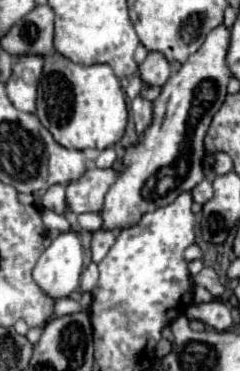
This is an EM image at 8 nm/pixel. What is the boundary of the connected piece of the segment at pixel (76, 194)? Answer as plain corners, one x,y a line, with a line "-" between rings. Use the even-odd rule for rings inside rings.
89,166
87,174
79,178
79,182
69,182
65,186
67,212
83,214
83,212
99,212
103,206
103,198
109,186
117,180
119,172
115,168
95,168

